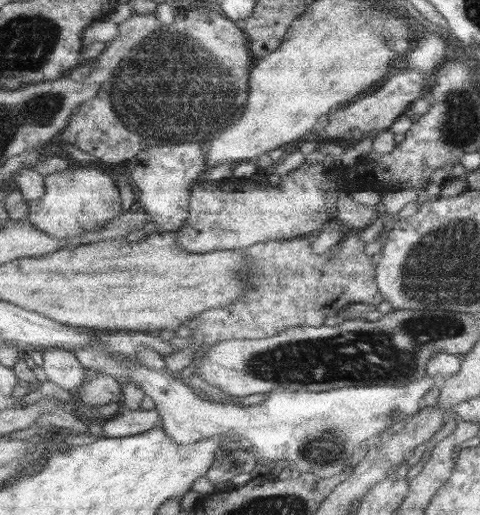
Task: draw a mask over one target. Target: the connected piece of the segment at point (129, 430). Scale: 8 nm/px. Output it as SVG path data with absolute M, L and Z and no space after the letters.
M155 409L151 411L124 410L109 417L101 425L101 433L103 433L103 438L122 438L159 427L161 427L161 419Z

